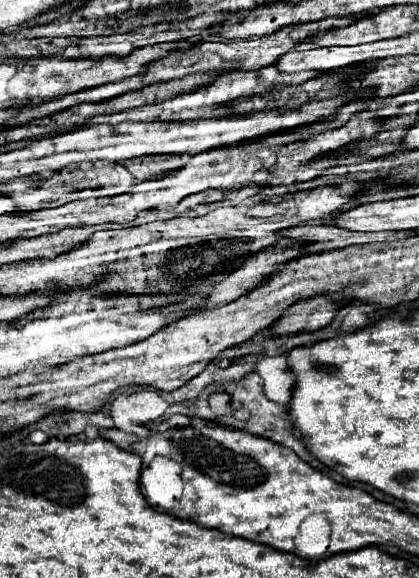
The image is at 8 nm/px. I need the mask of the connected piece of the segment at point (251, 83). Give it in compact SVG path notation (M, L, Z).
M266 66L266 68L260 68L260 70L254 70L254 72L230 72L230 74L224 74L220 76L212 86L208 88L200 88L198 92L192 92L192 94L180 94L172 100L166 100L166 102L160 102L160 104L148 104L148 106L140 106L140 108L132 108L132 110L126 110L122 112L124 114L124 120L126 122L182 122L182 120L200 120L200 118L218 118L218 116L224 116L228 110L224 108L224 104L228 100L234 100L234 98L240 98L240 96L254 96L254 94L262 94L278 84L298 84L302 82L302 78L312 78L308 74L302 76L300 74L282 74L276 66Z

